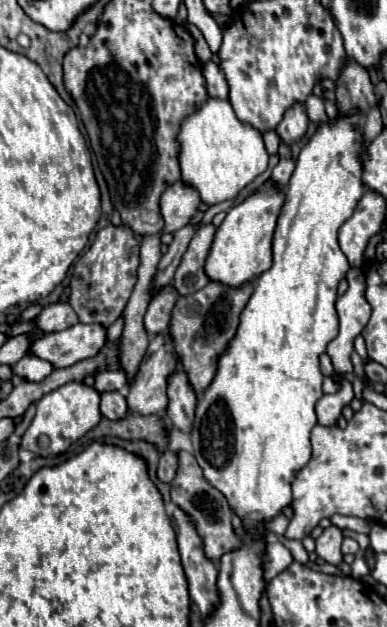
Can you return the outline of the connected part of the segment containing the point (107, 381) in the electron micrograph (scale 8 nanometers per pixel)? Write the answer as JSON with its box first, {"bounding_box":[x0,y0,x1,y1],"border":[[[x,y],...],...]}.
{"bounding_box":[95,371,127,391],"border":[[[101,371],[95,375],[95,389],[97,391],[127,391],[125,373],[121,371]]]}

